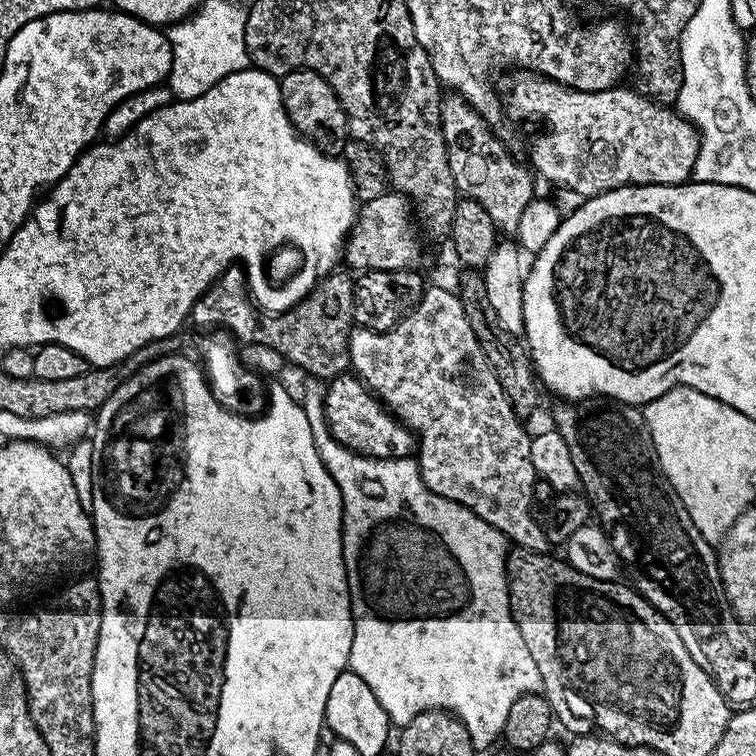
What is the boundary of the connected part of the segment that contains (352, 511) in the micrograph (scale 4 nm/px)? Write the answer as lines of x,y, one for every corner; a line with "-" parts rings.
308,376
305,381
304,396
302,395
304,413
310,422
310,430
314,434
318,454
322,458
326,470
330,470
330,474
342,494
342,506
344,507
342,546
344,547
344,569
348,572
348,593
352,603
352,621
354,622
354,638
350,642
348,668
362,678
367,686
370,686
370,690
382,704
382,709
389,716
393,725
406,725
419,712
429,712
431,708
439,708
451,712
463,722
472,739
473,749
480,750
480,748
490,747
492,739
495,736
497,739
503,733
506,714
510,714
510,706
514,706
514,701
522,698
522,694
527,692
541,691
538,666
534,662
534,658
530,658
530,650
526,650
526,642
522,642
522,634
518,634
518,626
512,619
512,610
508,606
509,541
504,539
503,534
497,528
490,526
482,518
478,518
466,506
431,492
424,484
420,465
415,459
375,460
369,456
360,456
349,448
343,448
332,437
328,424
324,421
325,381
319,380
317,376

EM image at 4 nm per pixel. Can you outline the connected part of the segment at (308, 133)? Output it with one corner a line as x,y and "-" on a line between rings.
294,68
290,74
279,77
279,82
284,109
296,131
327,156
339,157
350,137
346,110
337,98
334,86
330,86
322,74
309,68

